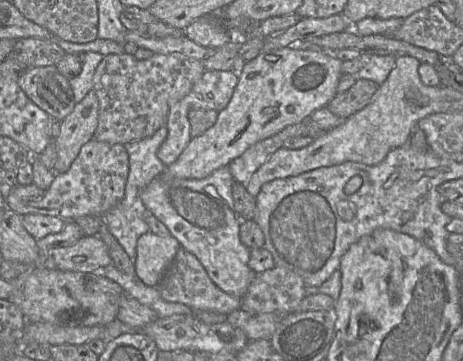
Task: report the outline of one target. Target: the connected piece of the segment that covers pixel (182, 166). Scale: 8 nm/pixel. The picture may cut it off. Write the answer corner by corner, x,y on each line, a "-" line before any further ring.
289,46
262,51
244,64
229,104
218,112
215,124
202,135
191,138
178,159
166,166
164,177
203,179
244,153
253,144
285,127
307,120
336,95
342,62
333,53
297,50

